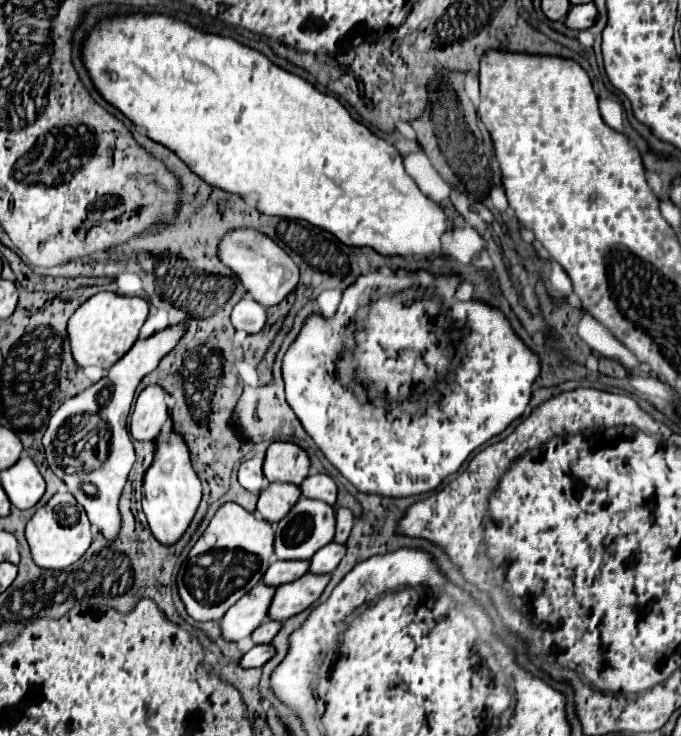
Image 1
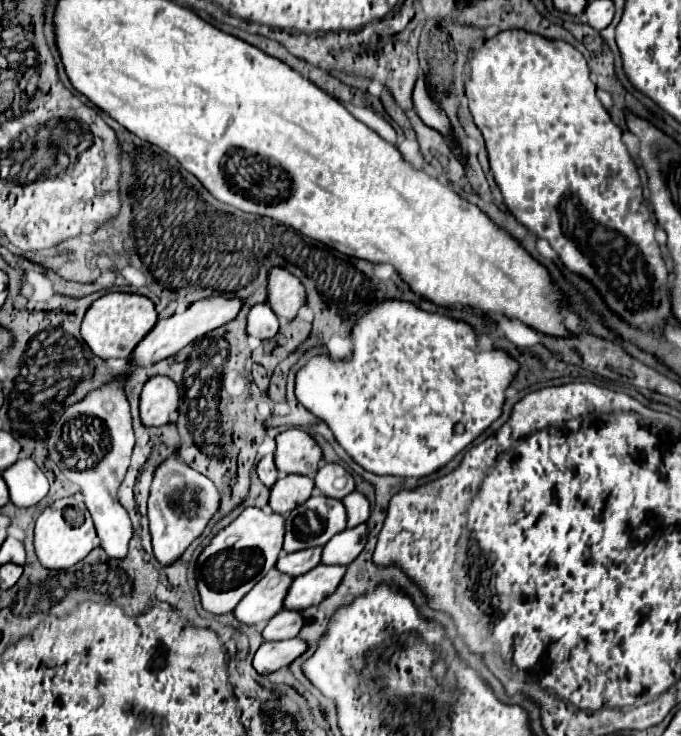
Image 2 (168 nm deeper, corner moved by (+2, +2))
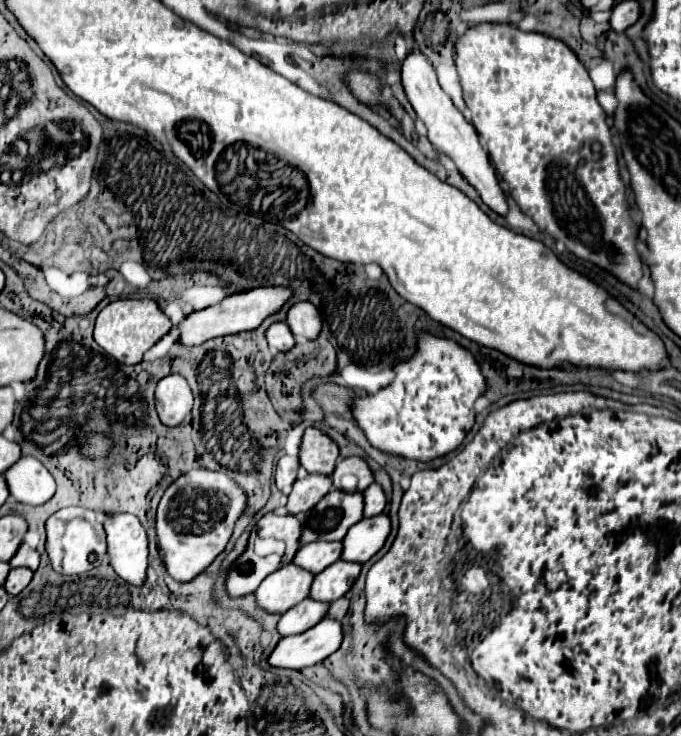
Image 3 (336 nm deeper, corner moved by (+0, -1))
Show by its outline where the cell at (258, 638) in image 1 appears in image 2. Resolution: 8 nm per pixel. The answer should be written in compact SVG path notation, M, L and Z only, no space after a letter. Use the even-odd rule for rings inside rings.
M280 610L264 628L266 640L288 640L298 636L302 628L302 614L298 610Z

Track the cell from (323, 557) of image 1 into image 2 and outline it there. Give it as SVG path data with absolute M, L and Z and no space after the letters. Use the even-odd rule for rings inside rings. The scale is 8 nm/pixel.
M360 524L356 528L346 528L344 532L338 532L330 540L330 544L324 546L322 552L322 564L340 564L346 566L356 560L356 556L366 546L366 524Z

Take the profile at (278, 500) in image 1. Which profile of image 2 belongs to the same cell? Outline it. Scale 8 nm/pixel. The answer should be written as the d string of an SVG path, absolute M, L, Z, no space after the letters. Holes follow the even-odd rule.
M288 474L280 478L270 494L270 508L276 514L288 514L302 502L306 502L312 496L314 480L308 476L296 476Z

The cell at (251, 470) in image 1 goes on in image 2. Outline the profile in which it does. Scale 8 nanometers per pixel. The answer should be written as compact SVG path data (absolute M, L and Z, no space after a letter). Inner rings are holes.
M266 454L260 462L258 462L258 476L260 476L260 480L262 480L262 484L266 486L266 488L272 488L274 486L274 482L278 480L278 476L280 476L280 472L278 472L278 468L276 468L276 464L274 464L274 454Z

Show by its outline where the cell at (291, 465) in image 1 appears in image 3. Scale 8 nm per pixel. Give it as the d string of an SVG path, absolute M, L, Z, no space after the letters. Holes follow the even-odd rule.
M312 427L304 431L300 451L298 451L300 467L304 467L308 473L332 475L336 457L338 457L338 447L328 435Z

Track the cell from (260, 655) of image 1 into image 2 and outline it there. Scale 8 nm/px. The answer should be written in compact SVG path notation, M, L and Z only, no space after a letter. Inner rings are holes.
M300 636L290 638L290 640L282 640L282 642L264 642L256 656L254 656L254 668L260 674L268 674L268 672L276 672L280 668L290 666L298 656L302 656L310 646L306 644L306 640L302 640Z

